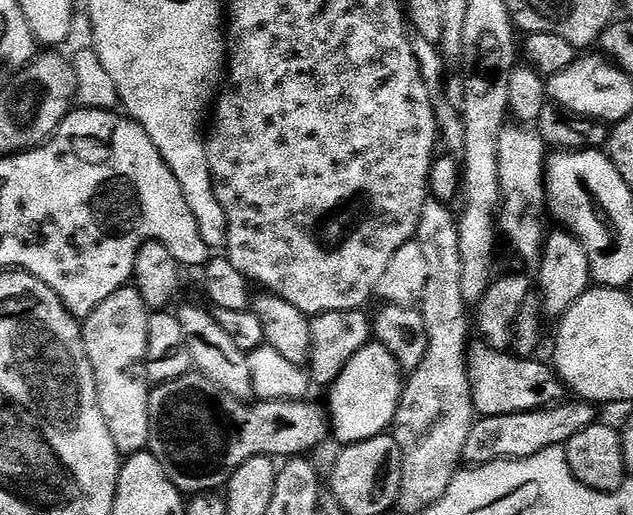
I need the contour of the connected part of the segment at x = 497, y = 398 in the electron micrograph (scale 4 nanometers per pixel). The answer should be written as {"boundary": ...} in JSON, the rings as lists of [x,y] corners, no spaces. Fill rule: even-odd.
{"boundary":[[[480,341],[474,342],[467,351],[474,412],[481,417],[499,417],[557,406],[566,398],[567,388],[556,370],[548,362],[540,363],[539,360],[537,357],[521,359],[512,353],[496,351]]]}

